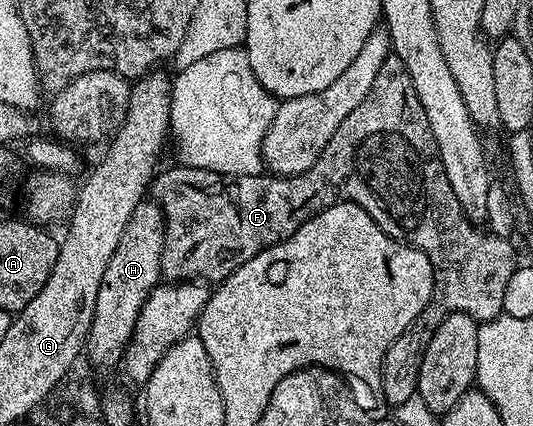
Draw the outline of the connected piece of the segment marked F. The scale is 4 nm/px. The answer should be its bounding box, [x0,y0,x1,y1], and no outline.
[149,53,517,408]

